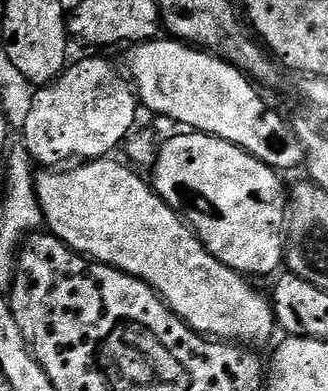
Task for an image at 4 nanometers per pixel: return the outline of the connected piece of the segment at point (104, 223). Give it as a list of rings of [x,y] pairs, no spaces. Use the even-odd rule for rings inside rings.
[[[103,158],[101,160],[87,160],[85,162],[75,163],[73,166],[63,167],[61,170],[42,170],[35,175],[34,186],[36,188],[36,198],[40,204],[42,211],[42,219],[45,227],[48,229],[49,235],[54,236],[60,242],[78,252],[81,256],[85,256],[97,263],[107,264],[116,270],[120,270],[129,276],[135,276],[144,281],[160,299],[169,306],[171,312],[185,322],[194,332],[198,332],[201,336],[213,338],[219,342],[233,342],[239,346],[258,346],[254,344],[266,344],[270,340],[270,335],[276,332],[276,321],[274,319],[274,310],[269,299],[266,300],[253,288],[251,281],[243,276],[240,272],[234,272],[228,266],[224,266],[224,262],[220,262],[211,254],[205,246],[198,240],[196,233],[191,230],[189,224],[182,219],[178,213],[173,212],[160,197],[149,183],[146,184],[137,176],[135,169],[129,163],[123,162],[121,159]]]

